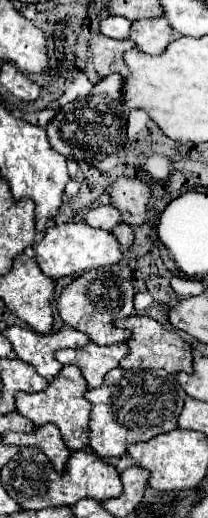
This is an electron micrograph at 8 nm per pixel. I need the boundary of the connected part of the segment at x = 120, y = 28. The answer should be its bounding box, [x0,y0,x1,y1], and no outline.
[101,16,131,38]

